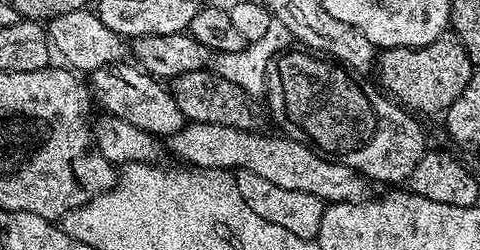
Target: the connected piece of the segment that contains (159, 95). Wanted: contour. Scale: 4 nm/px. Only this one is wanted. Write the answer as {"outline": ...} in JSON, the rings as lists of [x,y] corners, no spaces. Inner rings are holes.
{"outline":[[[122,61],[112,63],[103,69],[95,69],[91,73],[91,95],[106,115],[114,115],[129,124],[135,125],[144,131],[158,137],[168,137],[184,127],[187,120],[185,114],[179,109],[170,88],[162,80],[153,78],[146,71],[136,65]]]}

